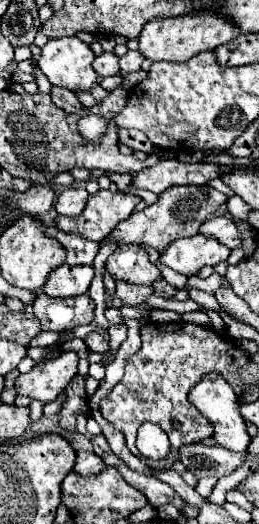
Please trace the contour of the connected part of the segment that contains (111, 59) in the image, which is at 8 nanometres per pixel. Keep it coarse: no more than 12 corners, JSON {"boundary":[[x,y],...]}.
{"boundary":[[103,52],[95,58],[97,76],[115,76],[121,72],[119,58]]}

